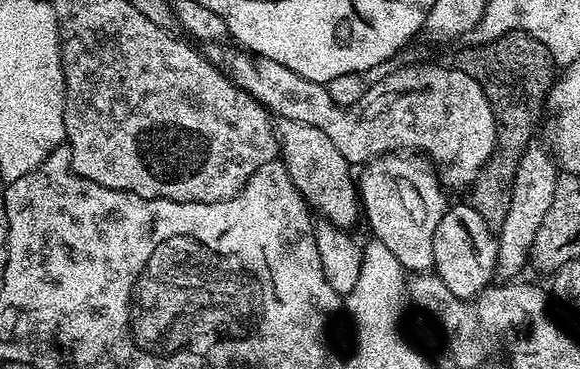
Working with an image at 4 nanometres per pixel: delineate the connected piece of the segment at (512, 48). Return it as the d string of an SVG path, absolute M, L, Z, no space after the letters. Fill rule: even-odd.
M507 32L495 40L479 42L476 48L467 48L459 52L453 60L454 67L460 68L465 74L469 74L483 88L483 92L489 98L489 106L495 112L497 125L497 138L495 139L495 153L487 160L479 177L469 189L469 203L471 207L485 218L485 222L493 230L498 230L505 221L509 209L510 194L513 190L514 176L517 174L518 164L526 148L533 143L531 136L535 132L535 123L539 120L539 111L545 108L545 101L549 96L549 89L557 79L557 65L549 50L537 38L533 38L527 32Z

